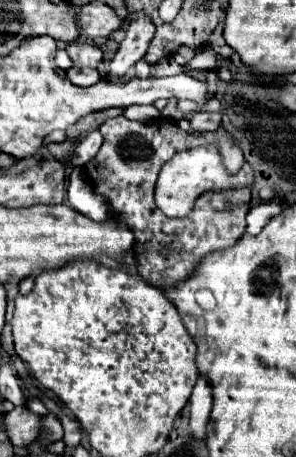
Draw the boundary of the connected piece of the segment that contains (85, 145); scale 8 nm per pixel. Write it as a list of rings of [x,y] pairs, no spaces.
[[[90,131],[84,139],[80,139],[72,151],[72,157],[70,157],[70,163],[72,167],[80,167],[80,165],[86,165],[100,149],[102,145],[102,135],[100,131]]]

